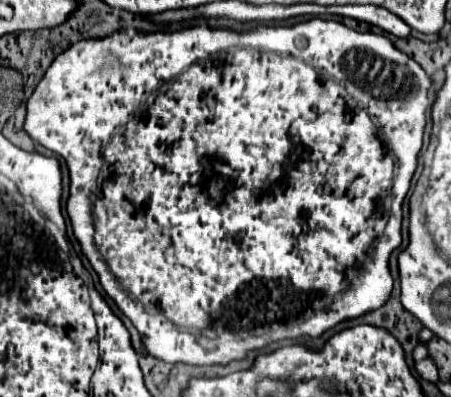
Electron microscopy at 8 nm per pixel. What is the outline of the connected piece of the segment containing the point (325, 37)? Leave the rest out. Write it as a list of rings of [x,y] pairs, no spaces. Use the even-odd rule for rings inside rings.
[[[322,18],[294,26],[266,28],[265,25],[260,25],[246,34],[238,34],[230,28],[210,28],[206,24],[152,34],[124,28],[110,34],[110,38],[82,40],[54,58],[44,78],[26,102],[28,112],[24,130],[30,138],[34,138],[34,142],[60,154],[66,160],[70,174],[66,212],[72,224],[72,232],[80,242],[82,254],[98,274],[106,294],[116,302],[118,310],[126,318],[130,316],[132,324],[140,332],[144,350],[152,358],[168,364],[182,362],[192,366],[226,366],[234,360],[244,360],[248,352],[262,350],[278,340],[318,338],[340,322],[360,318],[386,304],[392,292],[388,260],[390,254],[402,244],[402,202],[410,190],[410,180],[416,172],[418,154],[424,144],[430,86],[432,80],[424,68],[400,52],[386,36],[374,32],[356,32],[344,24]],[[96,178],[98,194],[92,210],[90,194],[96,186]],[[188,330],[198,330],[208,338],[196,338],[196,334]]]

